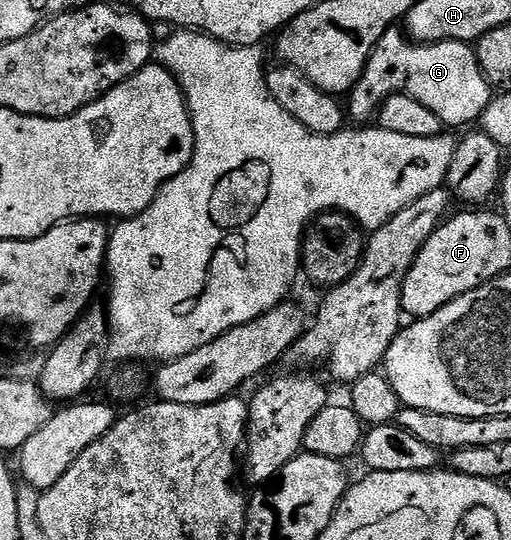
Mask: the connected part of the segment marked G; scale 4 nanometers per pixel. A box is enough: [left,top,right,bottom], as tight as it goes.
[350,27,493,127]

